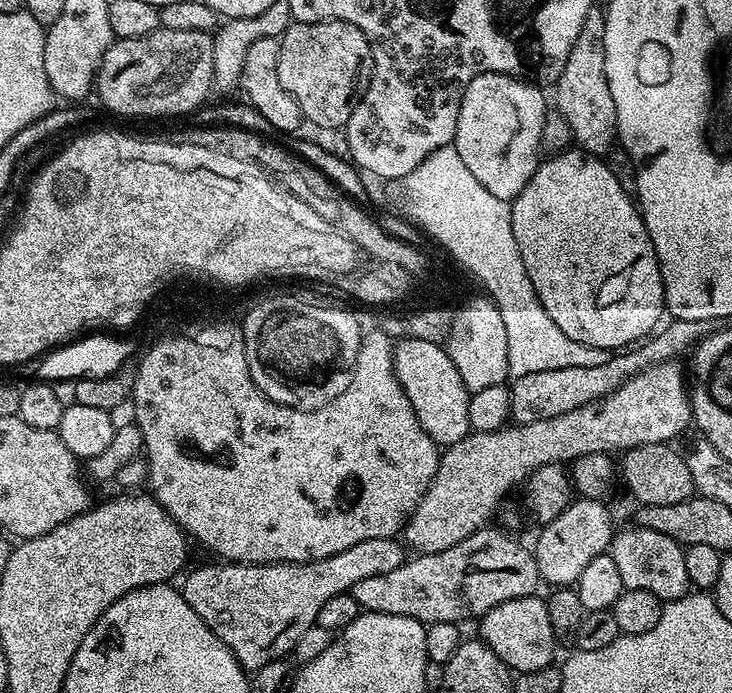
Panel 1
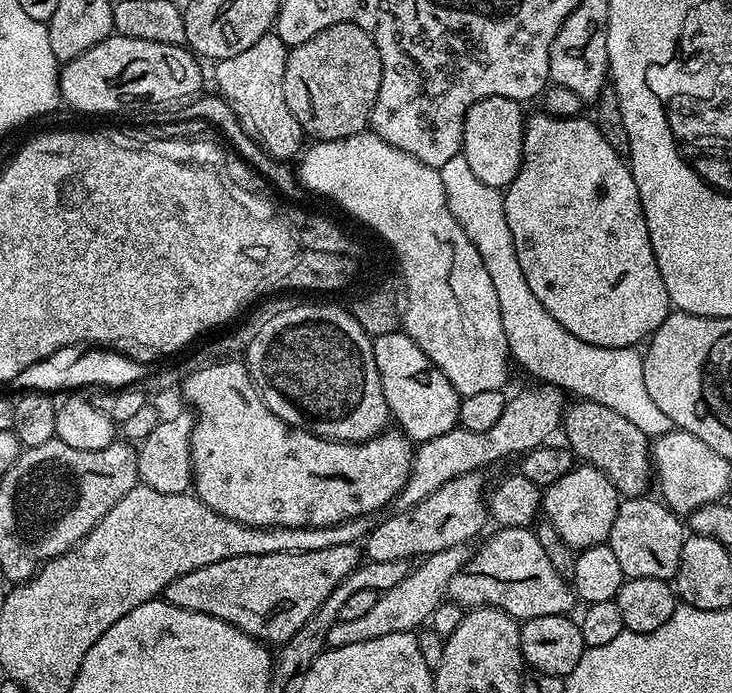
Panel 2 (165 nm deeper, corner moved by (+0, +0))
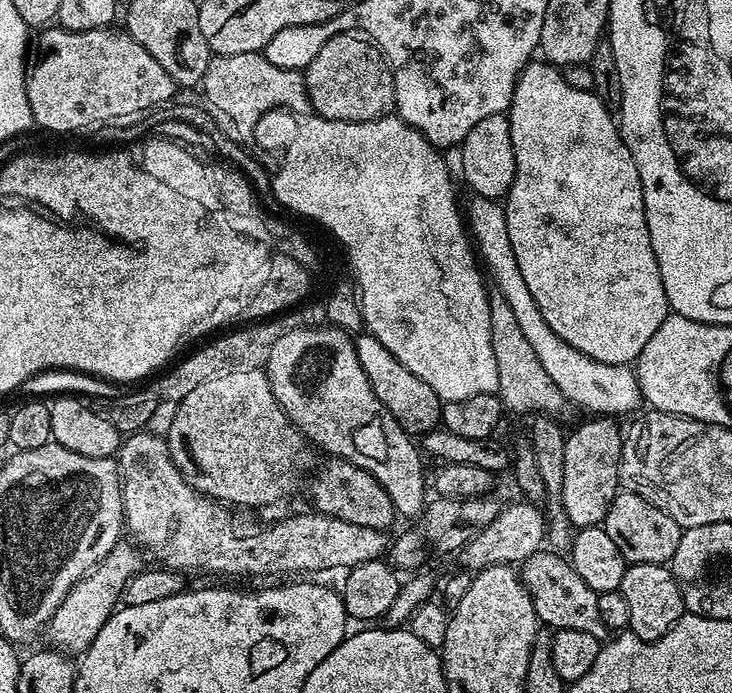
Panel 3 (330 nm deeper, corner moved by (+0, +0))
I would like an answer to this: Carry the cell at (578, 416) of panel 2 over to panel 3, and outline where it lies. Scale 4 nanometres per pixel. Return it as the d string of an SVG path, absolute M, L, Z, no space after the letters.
M492 286L488 288L488 305L490 306L490 346L494 350L494 362L498 366L498 395L501 405L512 412L540 413L547 417L560 418L564 407L569 407L570 402L554 386L554 378L542 370L542 362L538 362L538 354L534 354L534 346L530 346L526 334L522 334L522 325L518 323L518 317L514 314L510 302L506 302L506 294L502 294L499 288Z

